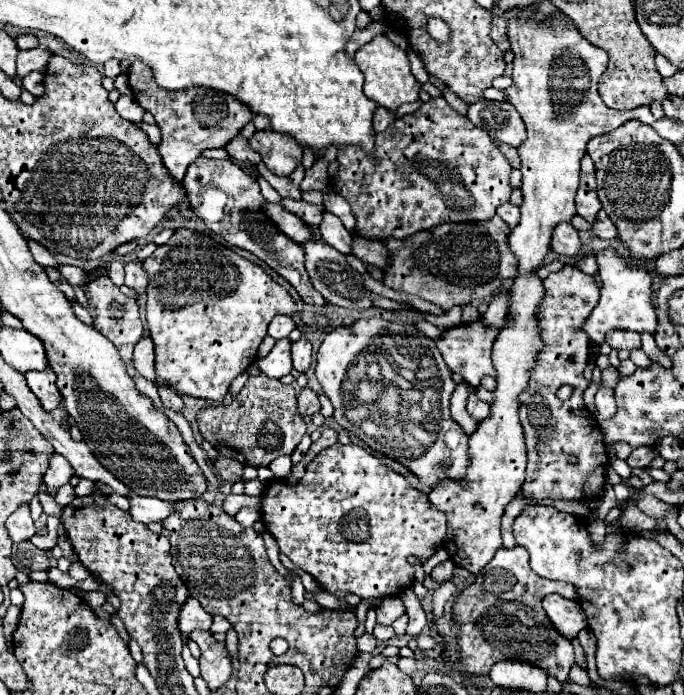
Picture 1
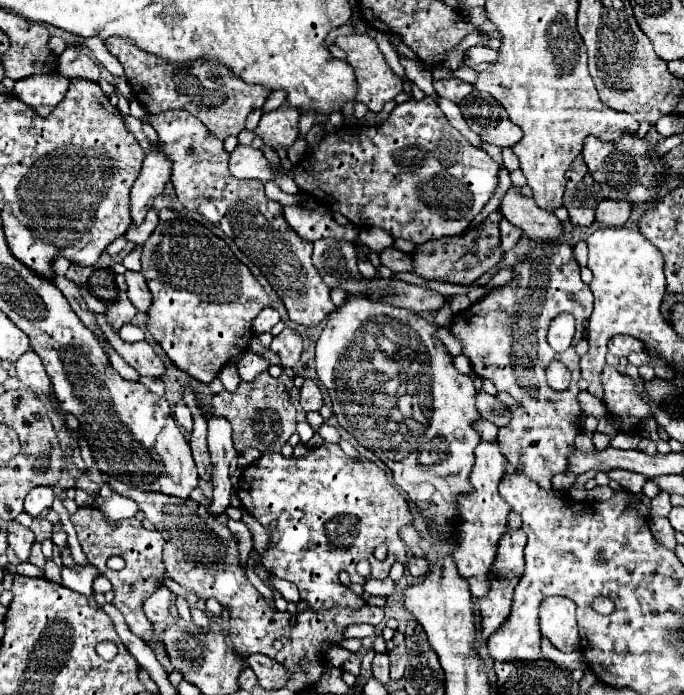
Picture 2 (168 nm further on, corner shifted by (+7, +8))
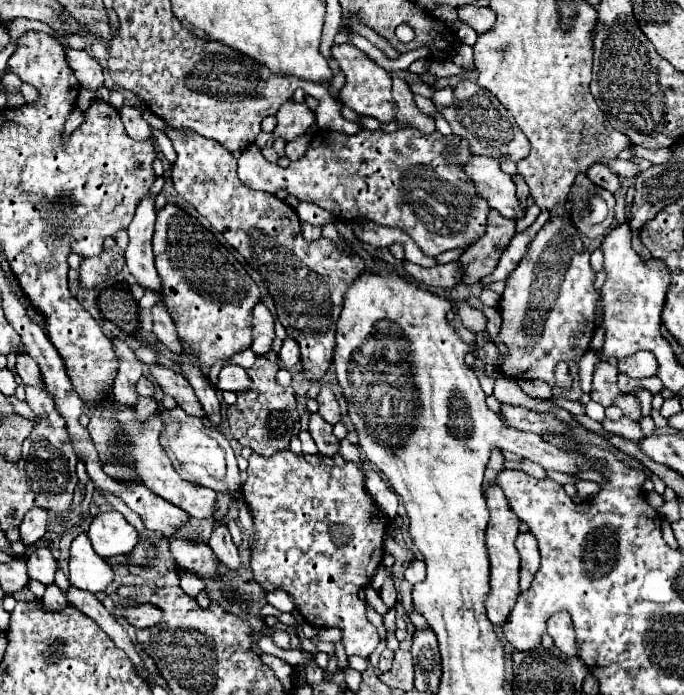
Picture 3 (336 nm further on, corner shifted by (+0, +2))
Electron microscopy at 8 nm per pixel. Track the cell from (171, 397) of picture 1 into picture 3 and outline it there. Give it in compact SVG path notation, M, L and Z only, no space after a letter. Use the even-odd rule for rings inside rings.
M140 377L140 381L136 383L136 393L142 395L142 397L152 397L154 391L156 391L154 383L150 379L146 379L146 377Z

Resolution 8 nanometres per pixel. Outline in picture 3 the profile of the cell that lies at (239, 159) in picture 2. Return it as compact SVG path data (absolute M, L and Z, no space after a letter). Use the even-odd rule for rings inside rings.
M360 129L354 135L332 131L328 143L324 141L324 145L310 145L308 151L286 169L266 161L260 149L250 145L238 159L238 177L250 189L268 193L286 189L298 201L316 203L318 207L330 211L338 221L356 221L358 217L366 217L384 227L398 227L406 231L426 255L438 257L450 249L470 247L486 231L486 217L490 207L482 197L476 197L472 181L468 181L466 173L462 171L462 165L470 155L470 149L464 145L464 141L460 141L460 137L444 137L438 131L432 135L416 133L416 129L398 129L392 133L384 133L380 129Z

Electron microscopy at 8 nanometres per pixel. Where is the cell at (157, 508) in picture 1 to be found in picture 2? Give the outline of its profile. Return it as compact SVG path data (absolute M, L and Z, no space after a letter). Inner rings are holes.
M103 483L101 485L99 499L93 505L101 507L101 511L105 511L105 515L109 519L113 519L113 521L135 517L139 513L139 505L133 499L117 493L109 483Z

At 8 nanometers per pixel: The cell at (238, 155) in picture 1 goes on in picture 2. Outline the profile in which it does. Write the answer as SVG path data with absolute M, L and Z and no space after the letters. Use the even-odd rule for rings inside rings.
M241 131L239 135L237 135L237 139L239 139L239 145L253 145L255 149L261 149L263 147L263 141L251 131Z

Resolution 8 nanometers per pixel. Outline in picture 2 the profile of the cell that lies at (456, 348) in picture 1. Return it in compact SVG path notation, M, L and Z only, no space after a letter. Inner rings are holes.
M557 241L557 243L539 245L513 269L515 269L517 277L511 283L487 293L481 301L473 303L469 309L465 309L453 317L451 333L457 341L461 341L463 355L471 361L473 371L479 377L491 379L495 383L497 391L505 391L511 397L515 397L515 401L517 401L517 405L511 407L511 423L501 427L499 437L497 437L501 443L501 451L505 451L509 465L517 473L533 479L541 489L551 489L553 475L565 473L569 469L569 455L575 451L573 441L581 433L581 425L579 425L581 409L577 403L577 393L579 393L577 381L581 379L581 369L579 369L579 357L575 353L575 343L579 343L583 339L585 323L593 311L593 293L581 281L579 265L573 257L571 245L567 245L567 243ZM559 313L571 313L571 315L575 315L575 321L577 321L577 333L575 333L573 345L565 353L555 353L547 343L549 323ZM551 361L561 361L571 371L571 385L563 391L551 389L545 379L547 365Z

